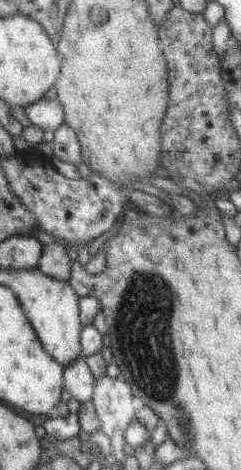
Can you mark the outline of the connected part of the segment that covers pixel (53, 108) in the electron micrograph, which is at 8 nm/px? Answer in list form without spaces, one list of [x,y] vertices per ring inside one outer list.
[[[42,97],[21,107],[30,124],[43,131],[54,132],[63,123],[63,108],[56,98],[47,99]]]

